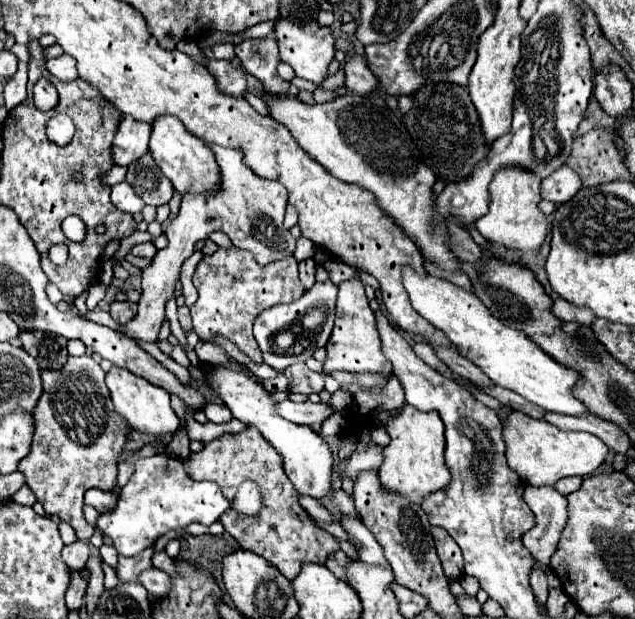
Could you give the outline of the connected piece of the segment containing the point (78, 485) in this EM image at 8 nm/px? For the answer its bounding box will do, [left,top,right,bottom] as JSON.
[18,357,126,541]

